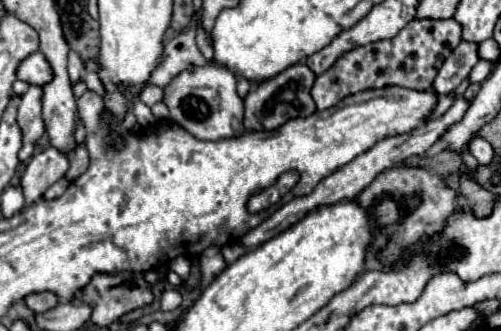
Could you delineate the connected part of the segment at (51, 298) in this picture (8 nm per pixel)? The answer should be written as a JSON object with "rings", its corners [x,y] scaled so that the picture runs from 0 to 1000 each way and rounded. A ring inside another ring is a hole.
{"rings":[[[70,882],[62,894],[50,894],[50,918],[66,943],[90,943],[114,918],[114,894],[106,882]]]}

